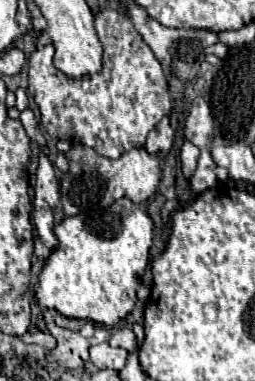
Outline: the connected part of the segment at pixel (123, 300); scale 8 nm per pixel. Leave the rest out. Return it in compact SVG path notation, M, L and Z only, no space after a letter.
M128 198L116 200L98 214L78 214L64 218L54 234L60 246L48 256L36 282L36 300L44 308L54 308L68 318L94 320L116 326L136 304L136 290L144 276L154 242L154 222Z

